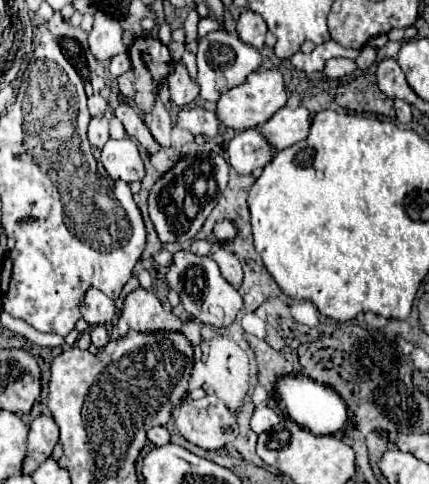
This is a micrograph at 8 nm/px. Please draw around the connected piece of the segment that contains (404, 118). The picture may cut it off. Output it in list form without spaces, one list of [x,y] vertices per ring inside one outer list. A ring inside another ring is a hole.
[[[395,100],[395,112],[397,112],[397,120],[401,124],[407,124],[411,122],[411,106],[405,102],[405,100]]]

